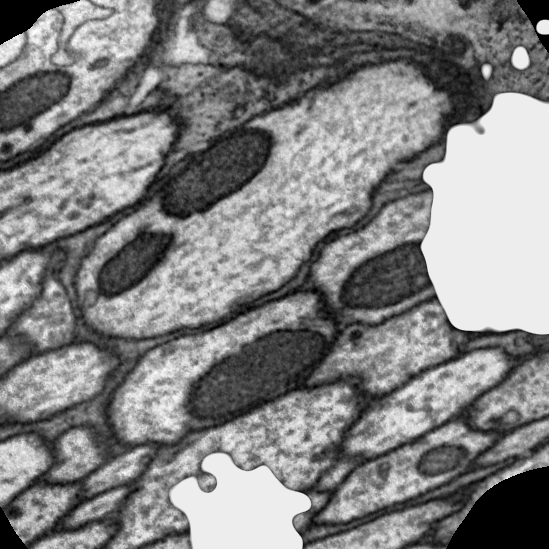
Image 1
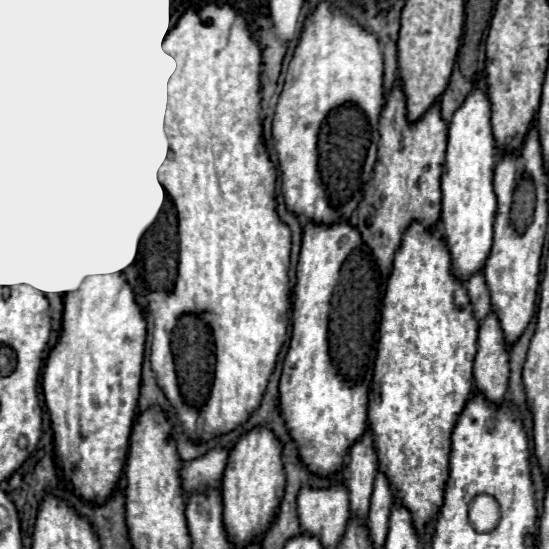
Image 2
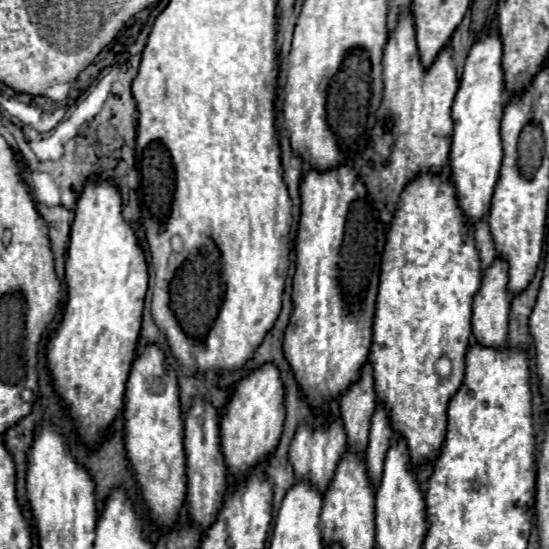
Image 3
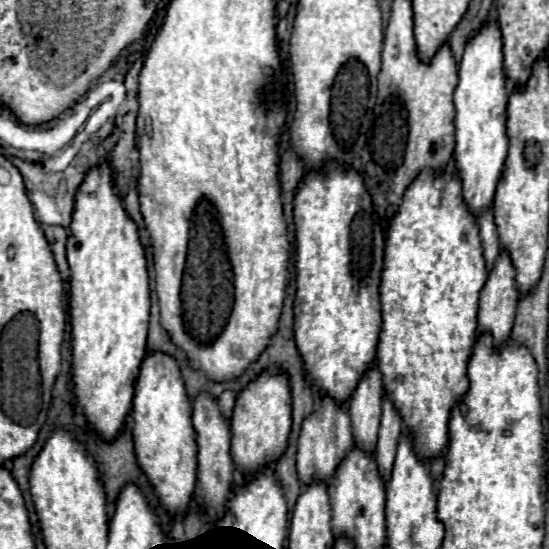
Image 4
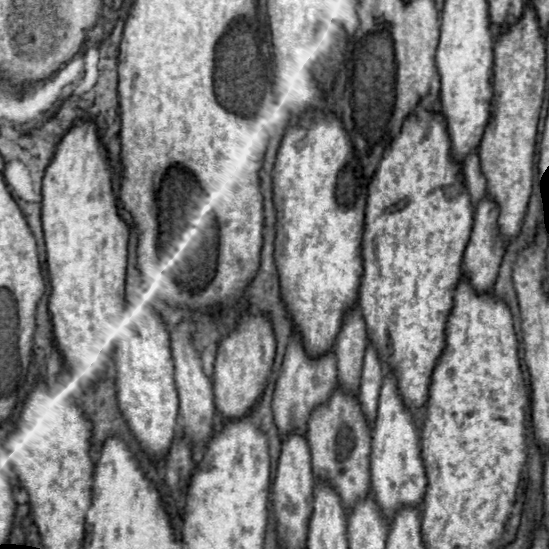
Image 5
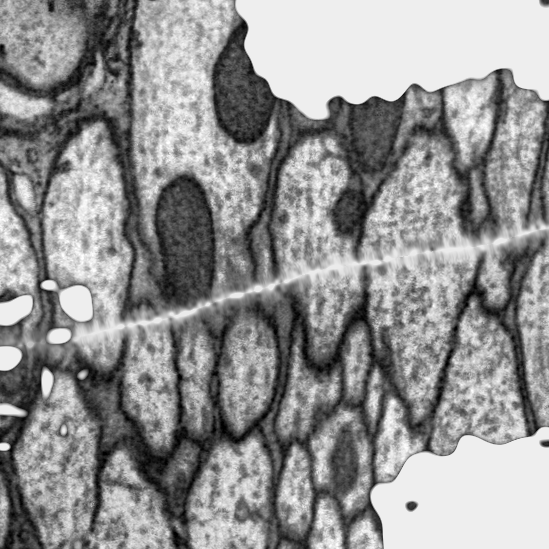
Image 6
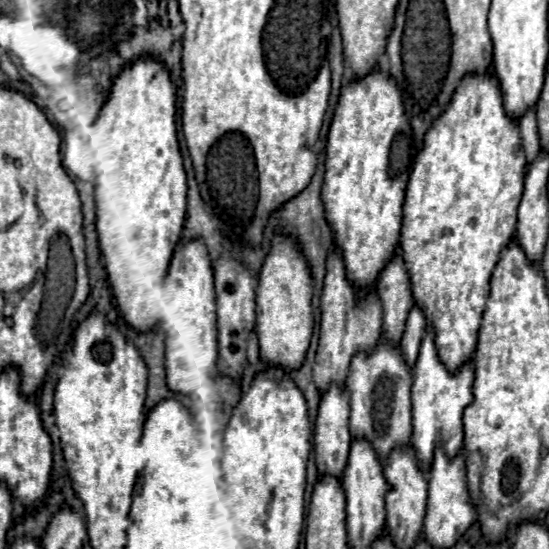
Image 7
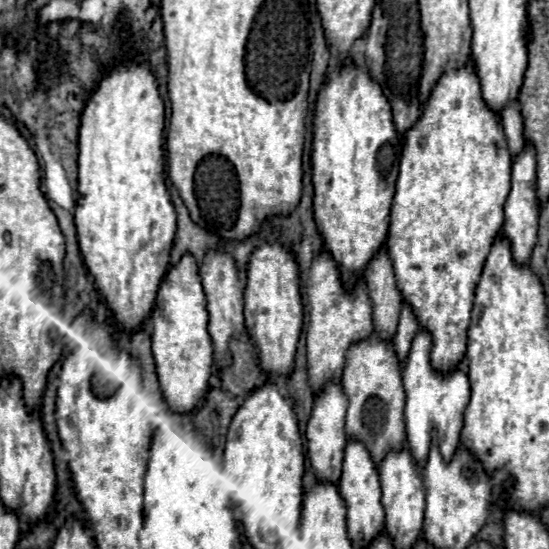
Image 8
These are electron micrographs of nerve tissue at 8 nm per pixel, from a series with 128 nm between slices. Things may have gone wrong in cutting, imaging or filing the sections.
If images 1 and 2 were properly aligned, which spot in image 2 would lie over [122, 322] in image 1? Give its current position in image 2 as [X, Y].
[234, 429]

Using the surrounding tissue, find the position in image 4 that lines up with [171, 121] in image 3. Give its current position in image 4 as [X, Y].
[168, 154]

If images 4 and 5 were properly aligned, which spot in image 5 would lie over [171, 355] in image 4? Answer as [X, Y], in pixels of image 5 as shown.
[150, 331]

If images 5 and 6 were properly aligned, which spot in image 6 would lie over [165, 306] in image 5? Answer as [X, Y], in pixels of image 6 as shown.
[168, 341]

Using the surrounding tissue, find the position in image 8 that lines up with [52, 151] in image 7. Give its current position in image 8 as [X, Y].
[31, 185]

